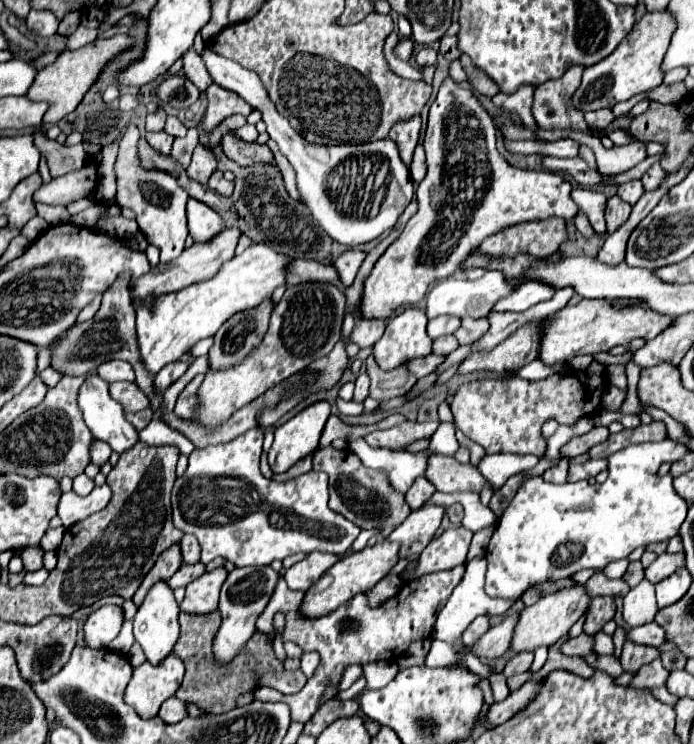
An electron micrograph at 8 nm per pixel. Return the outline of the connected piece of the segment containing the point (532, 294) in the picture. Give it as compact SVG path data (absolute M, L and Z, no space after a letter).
M530 281L528 285L522 285L516 289L516 293L502 297L492 311L526 311L528 307L540 303L540 301L548 301L554 295L554 289L548 289L546 285L540 285L538 281Z

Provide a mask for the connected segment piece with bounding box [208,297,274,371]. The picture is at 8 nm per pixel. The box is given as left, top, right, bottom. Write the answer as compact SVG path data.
M272 297L262 301L256 309L246 309L230 317L214 335L214 345L210 349L210 369L226 369L236 361L242 361L268 331L268 319L274 309Z

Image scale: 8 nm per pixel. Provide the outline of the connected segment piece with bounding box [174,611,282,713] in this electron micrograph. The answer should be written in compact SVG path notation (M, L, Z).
M212 611L208 615L188 615L180 613L180 641L174 653L184 661L186 675L184 683L180 685L176 697L184 703L194 703L210 713L228 713L230 709L242 707L252 703L252 695L256 689L256 673L258 669L272 669L282 671L282 663L276 659L272 649L272 635L256 631L252 639L236 653L230 663L218 663L214 659L212 641L220 627L220 613Z

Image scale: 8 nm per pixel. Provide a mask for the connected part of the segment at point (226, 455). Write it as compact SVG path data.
M254 427L230 443L210 445L204 449L194 449L190 455L190 465L186 475L176 479L172 489L172 511L174 511L174 525L184 531L192 533L200 547L202 547L202 563L210 563L216 557L222 557L236 567L264 567L276 559L286 559L298 551L312 553L334 553L344 555L352 541L358 537L360 529L334 513L328 507L328 475L310 471L286 483L276 483L264 479L260 473L260 451L262 451L264 433L260 427Z

